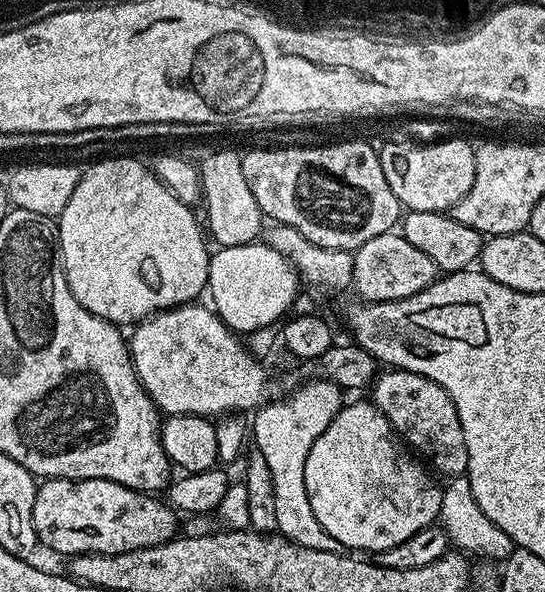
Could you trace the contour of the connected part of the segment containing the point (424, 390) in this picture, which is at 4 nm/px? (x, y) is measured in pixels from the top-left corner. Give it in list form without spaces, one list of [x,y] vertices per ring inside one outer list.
[[[387,368],[376,377],[373,385],[370,387],[369,398],[370,401],[374,402],[376,408],[389,420],[392,431],[398,437],[400,434],[412,446],[412,448],[410,447],[412,451],[420,450],[424,454],[422,457],[432,467],[435,465],[441,473],[447,474],[446,476],[466,475],[467,449],[465,448],[465,436],[461,428],[461,420],[457,416],[457,408],[453,404],[453,400],[445,392],[445,388],[433,384],[433,380],[429,380],[417,372]]]

